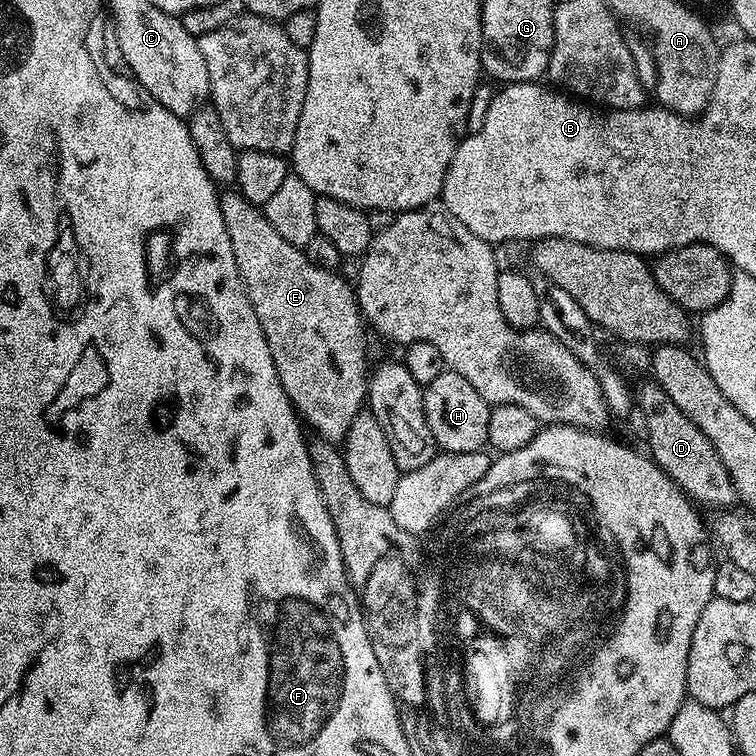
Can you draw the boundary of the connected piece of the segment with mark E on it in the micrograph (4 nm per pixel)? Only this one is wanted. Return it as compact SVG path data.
M224 190L220 192L220 209L222 210L222 222L226 222L226 234L230 234L230 247L234 250L234 262L238 262L238 274L242 274L242 282L246 286L246 294L250 298L250 306L254 306L254 314L258 314L258 322L262 326L262 334L266 334L266 342L270 346L270 354L274 358L274 366L278 370L278 378L282 382L282 390L286 390L286 394L290 398L292 407L296 409L300 418L308 425L312 426L313 430L316 432L315 435L321 440L329 440L331 444L340 446L343 445L346 434L350 430L350 422L354 422L354 418L362 409L365 407L366 401L368 399L368 382L370 379L370 367L368 368L368 344L364 341L364 328L366 332L366 321L360 310L360 303L356 301L356 293L354 291L353 285L351 283L344 284L344 280L337 274L333 269L323 268L322 266L314 266L314 262L310 262L310 258L304 252L302 248L298 246L290 246L290 242L286 242L286 238L282 238L282 234L278 234L278 230L274 230L274 226L270 226L270 222L264 217L263 207L257 206L250 203L239 190Z

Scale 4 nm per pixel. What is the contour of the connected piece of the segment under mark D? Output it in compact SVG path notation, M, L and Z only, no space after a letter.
M647 383L635 389L634 399L639 414L644 415L644 428L648 431L647 451L653 462L697 505L716 508L712 510L731 509L738 500L734 482L722 464L722 458L718 458L718 450L714 450L710 438L706 438L696 423L670 402L670 394L666 394L662 386Z

